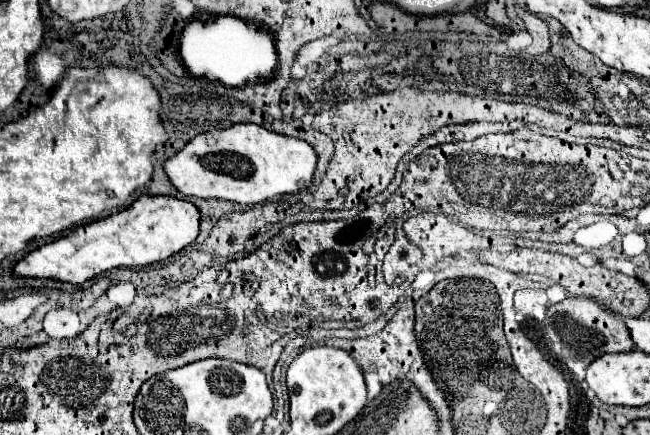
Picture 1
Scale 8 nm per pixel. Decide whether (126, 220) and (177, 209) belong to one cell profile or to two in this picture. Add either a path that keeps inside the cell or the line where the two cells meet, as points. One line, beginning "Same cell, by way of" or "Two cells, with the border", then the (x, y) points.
Same cell, by way of (175, 214)

